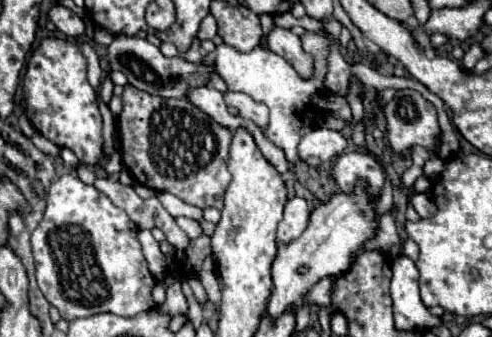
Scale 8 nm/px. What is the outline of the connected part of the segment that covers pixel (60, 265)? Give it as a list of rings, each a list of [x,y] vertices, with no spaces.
[[[61,175],[51,183],[47,209],[39,227],[31,235],[31,245],[33,245],[39,289],[43,291],[45,299],[59,309],[65,321],[91,317],[97,313],[135,317],[137,313],[155,307],[155,301],[151,299],[151,289],[155,285],[155,279],[147,269],[147,261],[137,241],[137,231],[139,231],[137,225],[129,219],[129,215],[123,209],[115,207],[105,193],[101,193],[91,185],[85,185],[79,177]]]

